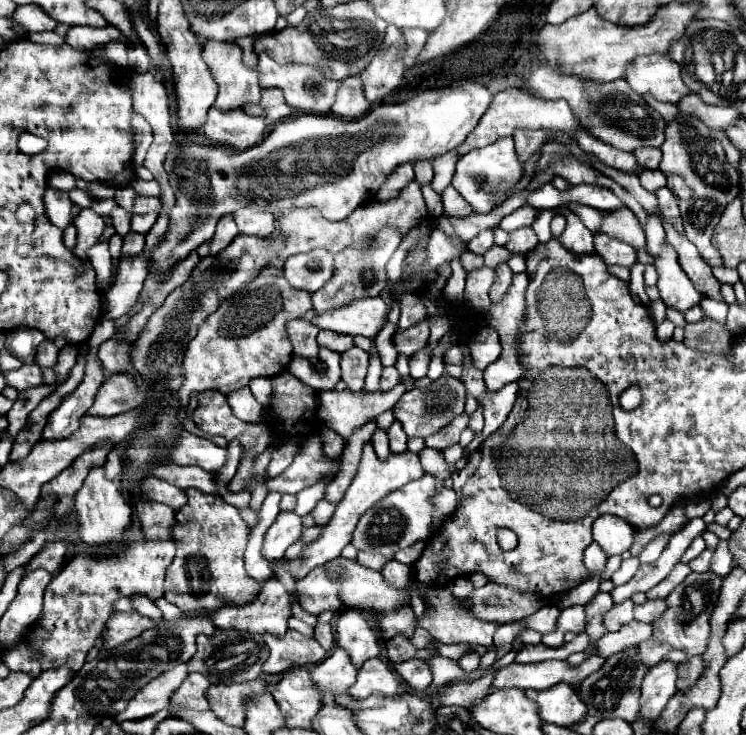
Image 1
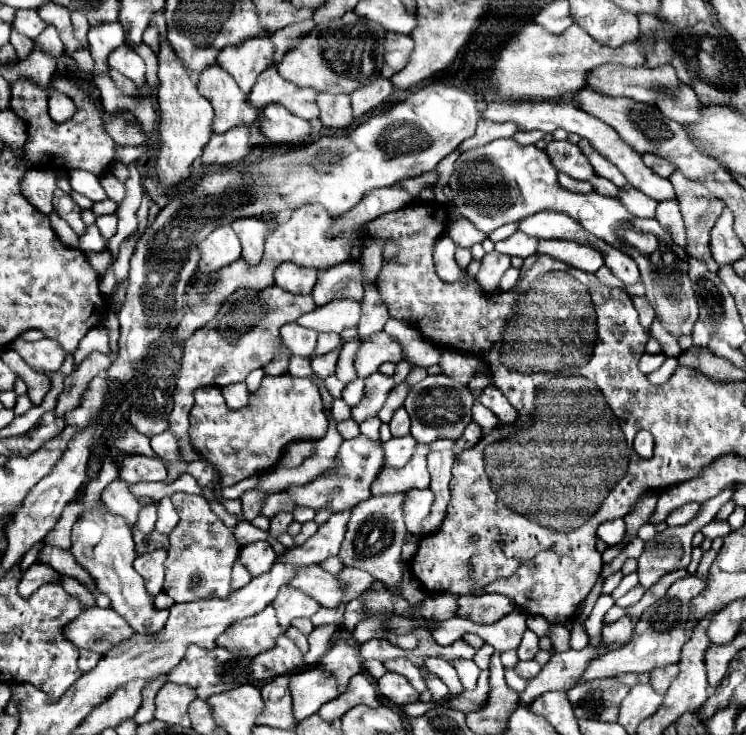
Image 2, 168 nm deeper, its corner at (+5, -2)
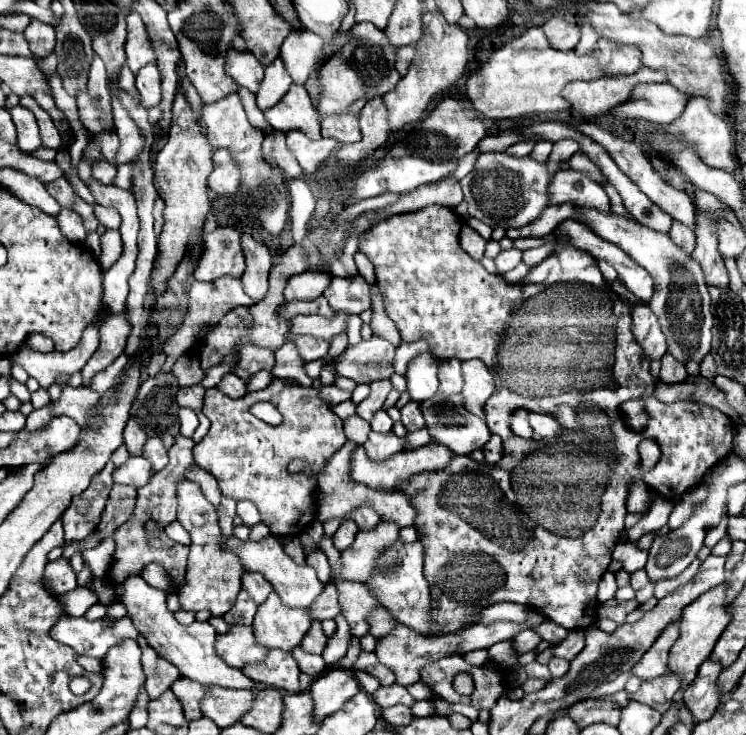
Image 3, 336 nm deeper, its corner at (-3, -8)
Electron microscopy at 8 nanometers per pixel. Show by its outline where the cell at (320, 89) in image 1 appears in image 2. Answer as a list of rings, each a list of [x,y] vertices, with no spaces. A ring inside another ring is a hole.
[[[268,67],[260,73],[256,85],[250,91],[250,103],[258,109],[264,109],[268,103],[280,103],[292,115],[298,115],[308,121],[318,119],[318,105],[316,105],[316,91],[298,89],[290,81],[282,79],[276,67]]]

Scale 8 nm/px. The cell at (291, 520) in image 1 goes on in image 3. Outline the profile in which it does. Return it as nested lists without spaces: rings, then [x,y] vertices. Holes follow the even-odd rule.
[[[246,571],[242,575],[242,589],[250,593],[250,597],[256,601],[256,605],[264,603],[266,597],[272,593],[272,585],[264,579],[264,575],[252,573],[252,571]]]

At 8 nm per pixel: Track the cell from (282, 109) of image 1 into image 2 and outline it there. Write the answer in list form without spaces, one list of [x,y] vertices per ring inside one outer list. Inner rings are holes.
[[[268,105],[264,109],[264,133],[276,145],[298,147],[310,141],[312,125],[306,119],[300,119],[286,111],[282,105]]]

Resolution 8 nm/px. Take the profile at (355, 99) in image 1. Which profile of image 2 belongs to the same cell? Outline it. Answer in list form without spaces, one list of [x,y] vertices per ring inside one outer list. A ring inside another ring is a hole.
[[[318,93],[316,103],[320,107],[320,121],[328,129],[346,129],[352,125],[350,95]]]

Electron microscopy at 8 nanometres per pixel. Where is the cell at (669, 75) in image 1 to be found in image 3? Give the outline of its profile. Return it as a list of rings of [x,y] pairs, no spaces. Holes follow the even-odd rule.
[[[642,67],[632,75],[620,75],[620,77],[600,77],[600,79],[592,79],[592,81],[574,81],[572,85],[568,85],[564,89],[564,97],[568,97],[568,101],[572,101],[572,107],[582,113],[584,117],[600,117],[604,113],[610,113],[614,107],[630,101],[632,89],[638,83],[664,83],[668,81],[668,75],[664,69],[648,69]]]

